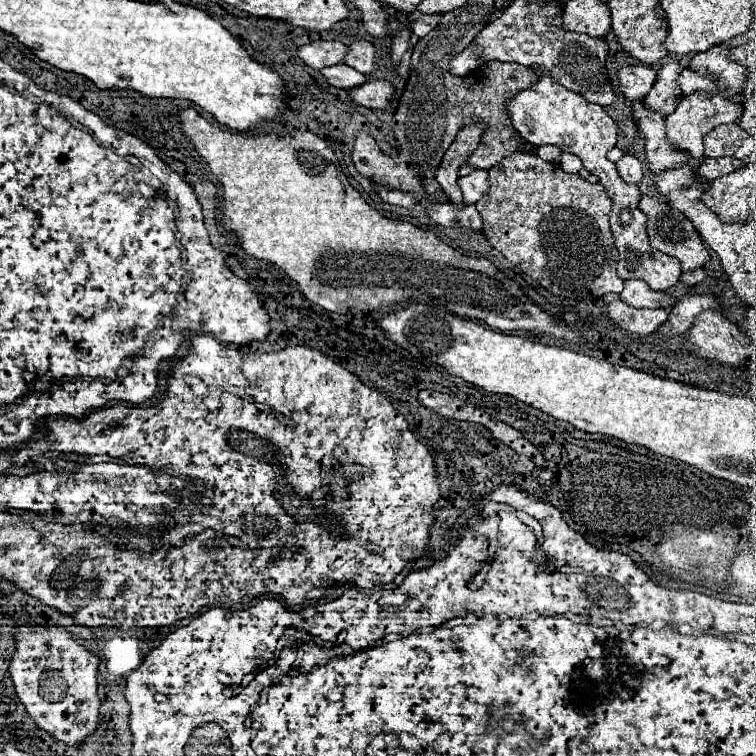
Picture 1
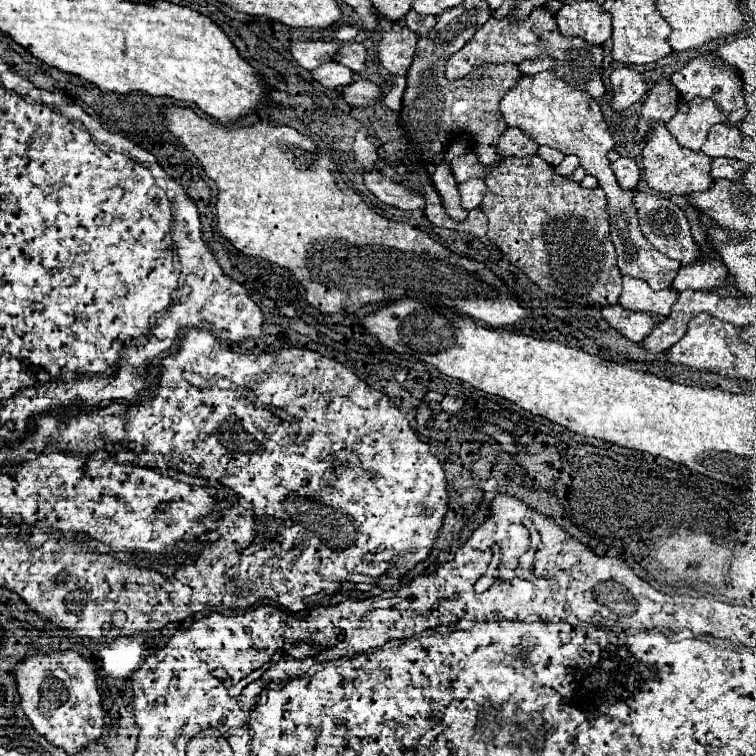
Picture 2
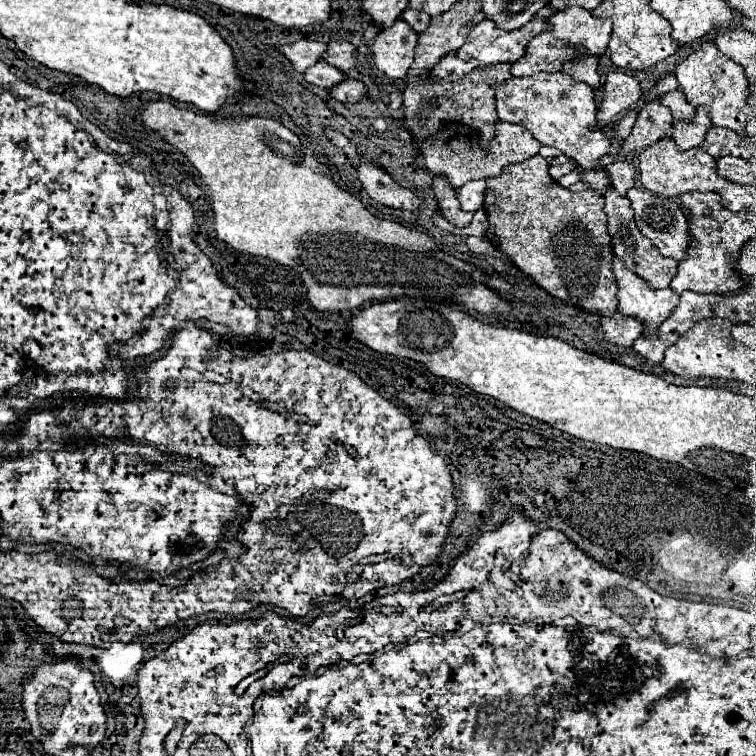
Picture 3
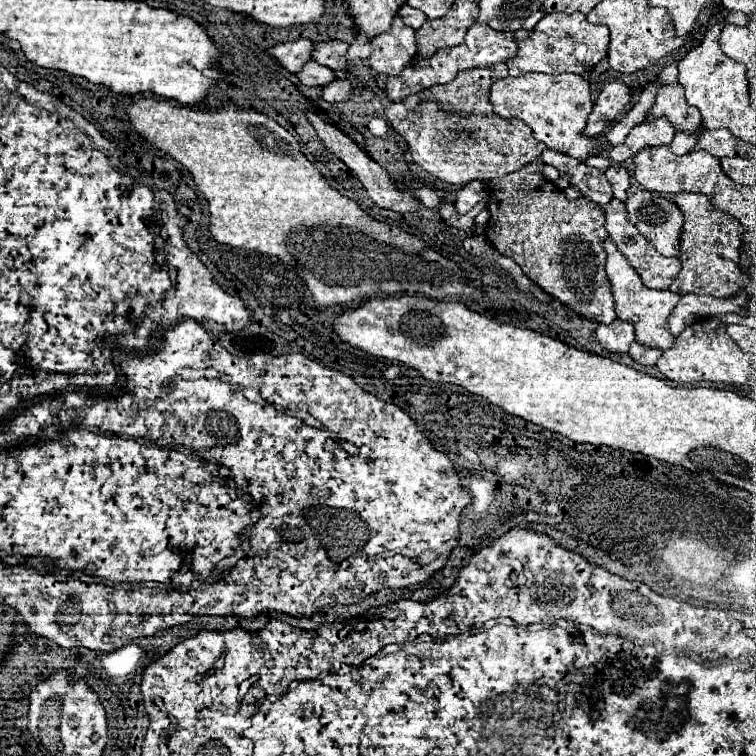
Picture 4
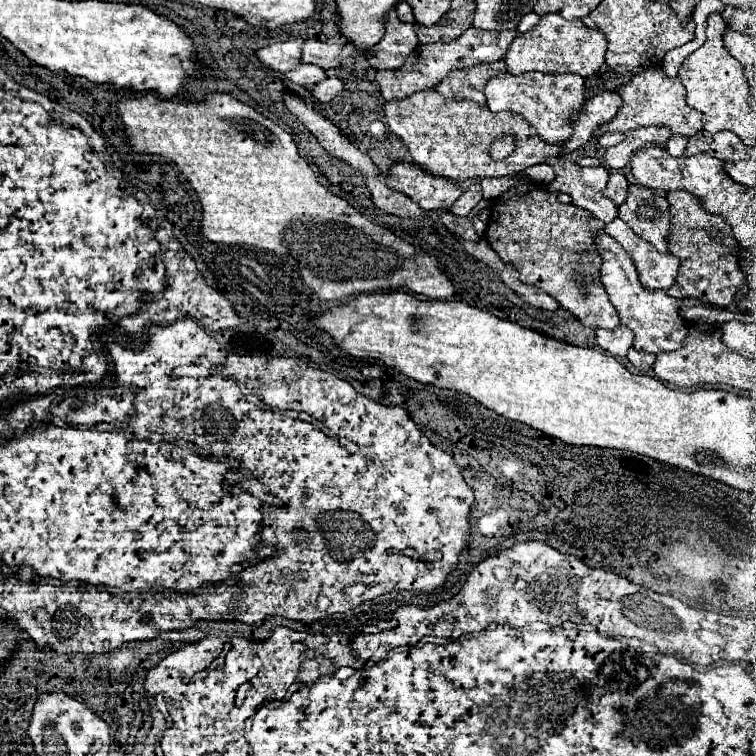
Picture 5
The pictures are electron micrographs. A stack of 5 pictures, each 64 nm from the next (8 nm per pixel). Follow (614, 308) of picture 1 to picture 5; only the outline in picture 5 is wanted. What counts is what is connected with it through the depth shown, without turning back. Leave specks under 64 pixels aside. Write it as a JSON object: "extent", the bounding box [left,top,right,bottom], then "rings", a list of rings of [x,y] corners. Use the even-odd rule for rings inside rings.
{"extent":[596,324,632,356],"rings":[[[622,324],[614,330],[596,330],[596,344],[612,356],[626,356],[632,348],[632,342],[632,330],[624,328]]]}

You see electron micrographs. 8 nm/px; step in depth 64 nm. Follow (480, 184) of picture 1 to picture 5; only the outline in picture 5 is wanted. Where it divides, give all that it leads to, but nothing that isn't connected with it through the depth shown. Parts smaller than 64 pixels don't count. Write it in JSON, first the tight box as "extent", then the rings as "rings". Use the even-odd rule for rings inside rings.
{"extent":[450,182,482,218],"rings":[[[474,182],[474,184],[470,184],[470,188],[454,202],[454,206],[450,208],[450,212],[452,212],[454,216],[466,218],[480,200],[482,200],[482,188],[480,188],[478,182]]]}

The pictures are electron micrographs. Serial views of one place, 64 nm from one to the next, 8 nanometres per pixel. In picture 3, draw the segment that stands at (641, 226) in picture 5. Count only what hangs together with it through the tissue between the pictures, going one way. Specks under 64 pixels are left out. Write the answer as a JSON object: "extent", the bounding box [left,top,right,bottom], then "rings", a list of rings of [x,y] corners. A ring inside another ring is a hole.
{"extent":[628,188,688,260],"rings":[[[632,188],[628,190],[628,200],[630,206],[634,210],[634,222],[638,226],[638,230],[652,240],[652,244],[660,250],[662,256],[674,258],[674,260],[684,260],[686,256],[686,248],[688,248],[688,220],[682,212],[682,208],[672,200],[666,198],[662,194],[652,194],[644,188]]]}

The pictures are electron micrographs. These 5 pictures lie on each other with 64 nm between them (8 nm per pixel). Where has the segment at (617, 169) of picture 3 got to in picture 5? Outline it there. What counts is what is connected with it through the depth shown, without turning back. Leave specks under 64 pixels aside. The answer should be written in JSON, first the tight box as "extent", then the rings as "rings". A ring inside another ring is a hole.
{"extent":[604,170,628,206],"rings":[[[614,170],[614,172],[610,172],[610,180],[604,190],[604,196],[608,196],[616,206],[620,206],[626,200],[626,188],[628,188],[626,176]]]}

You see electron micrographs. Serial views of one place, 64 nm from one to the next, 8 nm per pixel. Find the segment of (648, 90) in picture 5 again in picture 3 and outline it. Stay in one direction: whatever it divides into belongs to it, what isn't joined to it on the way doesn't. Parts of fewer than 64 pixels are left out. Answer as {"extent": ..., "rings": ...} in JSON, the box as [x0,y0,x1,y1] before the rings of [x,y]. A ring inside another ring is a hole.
{"extent":[660,88,696,122],"rings":[[[680,88],[674,90],[674,92],[662,94],[662,96],[660,96],[660,104],[664,104],[666,108],[670,108],[672,118],[674,118],[676,122],[678,122],[678,120],[682,120],[682,122],[692,122],[692,120],[694,120],[696,108],[686,102],[684,92],[682,92]]]}

